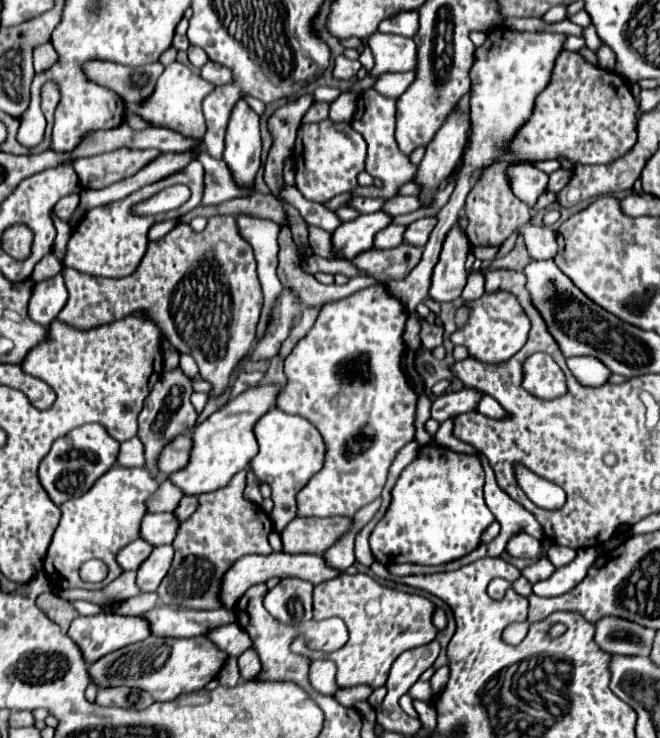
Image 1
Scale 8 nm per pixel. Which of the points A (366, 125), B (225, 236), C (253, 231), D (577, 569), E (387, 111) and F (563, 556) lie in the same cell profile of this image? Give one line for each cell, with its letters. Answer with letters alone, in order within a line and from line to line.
A E
B
C
D
F

